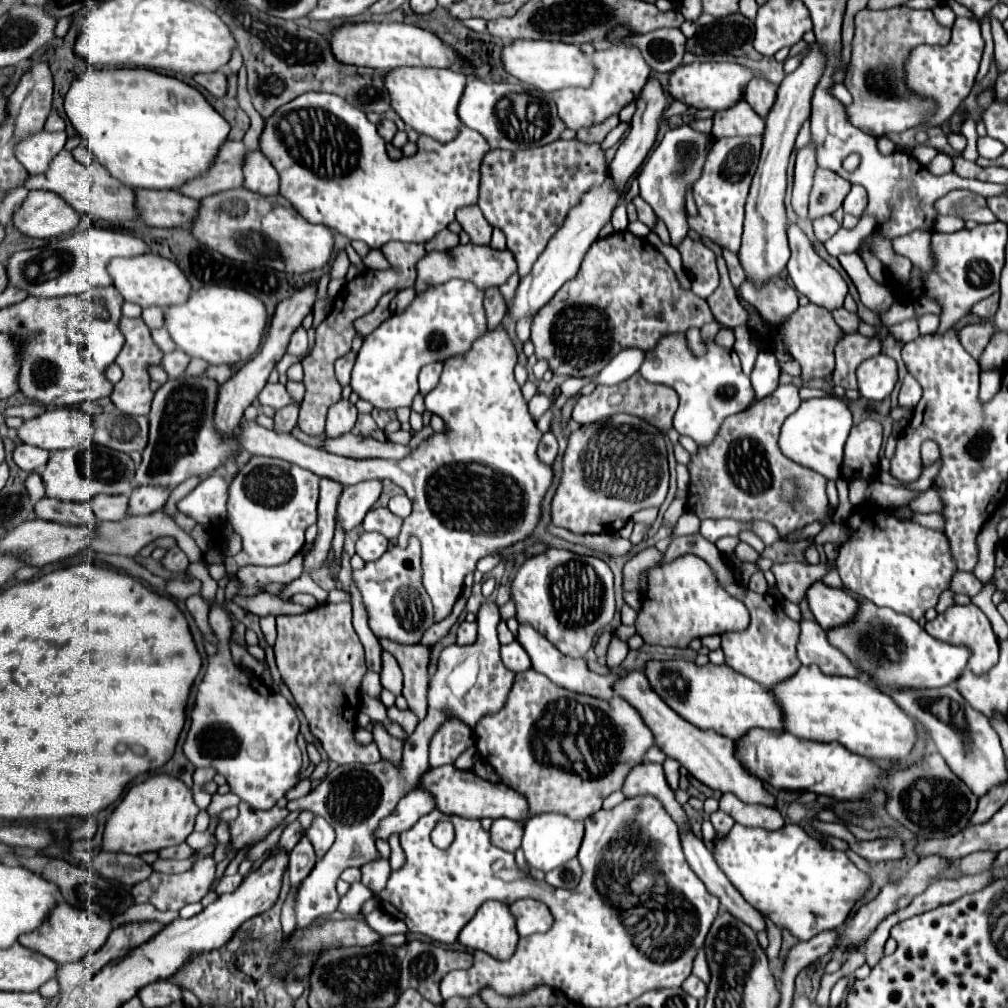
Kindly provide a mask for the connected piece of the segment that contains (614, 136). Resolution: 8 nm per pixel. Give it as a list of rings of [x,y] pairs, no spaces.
[[[620,123],[620,125],[616,127],[616,129],[612,129],[612,131],[608,133],[608,137],[606,137],[606,139],[604,139],[602,143],[600,143],[600,145],[602,145],[602,151],[606,151],[606,149],[610,149],[612,145],[616,145],[616,143],[620,141],[620,137],[622,137],[622,133],[626,131],[626,127],[628,127],[628,125],[624,125],[624,123]]]

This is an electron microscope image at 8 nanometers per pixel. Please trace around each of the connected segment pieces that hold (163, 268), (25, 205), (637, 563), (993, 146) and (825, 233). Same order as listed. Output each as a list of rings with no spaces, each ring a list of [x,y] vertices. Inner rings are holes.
[[[152,253],[130,257],[130,259],[118,257],[118,259],[110,261],[108,271],[110,271],[114,287],[120,291],[120,295],[126,301],[138,303],[140,307],[180,305],[182,301],[186,301],[186,297],[190,297],[190,291],[192,291],[190,281],[186,279],[186,275],[180,271],[180,267],[174,261],[164,259],[160,255],[152,255]]]
[[[30,191],[12,221],[20,233],[38,239],[60,237],[74,231],[78,223],[80,215],[50,191]]]
[[[654,545],[646,547],[644,551],[636,553],[634,557],[628,559],[628,563],[624,565],[624,581],[622,581],[622,589],[624,591],[638,591],[638,577],[642,577],[644,571],[660,565],[664,561],[664,553],[658,551]]]
[[[978,137],[978,153],[980,153],[980,157],[986,157],[986,159],[994,159],[994,157],[998,157],[998,155],[1002,155],[1004,153],[1004,145],[1000,143],[1000,141],[996,141],[996,139],[992,139],[992,137]]]
[[[820,217],[820,219],[816,219],[814,221],[814,233],[816,233],[816,239],[818,241],[826,241],[826,239],[830,239],[836,231],[840,229],[840,223],[834,219],[834,217]]]

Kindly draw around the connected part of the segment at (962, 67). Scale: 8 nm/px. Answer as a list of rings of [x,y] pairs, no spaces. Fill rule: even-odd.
[[[958,17],[956,27],[952,27],[952,39],[948,45],[918,45],[906,59],[906,85],[910,85],[910,89],[920,97],[930,97],[930,101],[936,105],[934,117],[928,121],[932,127],[944,125],[954,109],[968,97],[970,85],[974,83],[980,67],[984,43],[978,19]]]

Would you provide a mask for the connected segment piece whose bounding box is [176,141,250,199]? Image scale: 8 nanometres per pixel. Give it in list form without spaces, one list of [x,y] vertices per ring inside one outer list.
[[[224,141],[214,165],[206,173],[202,173],[198,181],[190,181],[190,185],[182,185],[182,189],[176,191],[186,193],[186,197],[202,199],[206,195],[242,187],[244,185],[242,163],[248,151],[250,149],[242,141]]]

